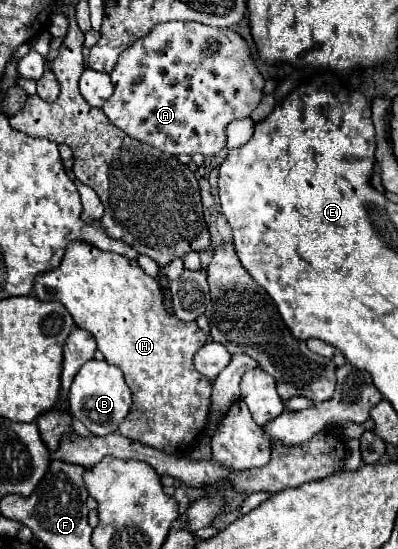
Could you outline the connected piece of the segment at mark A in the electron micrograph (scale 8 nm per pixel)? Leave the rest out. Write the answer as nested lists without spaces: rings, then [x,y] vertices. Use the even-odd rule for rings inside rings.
[[[163,22],[147,38],[133,42],[111,72],[115,92],[105,102],[107,118],[131,138],[151,144],[167,154],[217,154],[227,144],[225,128],[229,122],[249,118],[263,98],[263,76],[251,60],[247,42],[233,30],[211,28],[199,22]]]

